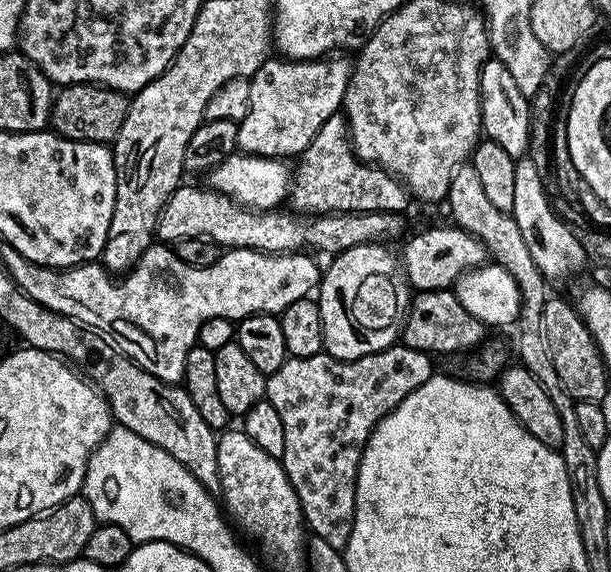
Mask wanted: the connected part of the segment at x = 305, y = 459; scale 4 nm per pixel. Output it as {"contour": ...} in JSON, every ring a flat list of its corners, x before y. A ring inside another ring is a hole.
{"contour":[[395,344,389,346,387,350,381,350,351,362,334,358,331,354,325,352,307,358,287,357,286,363,275,374,267,377,265,401,270,402,272,408,276,408,276,412,280,412,280,420,284,424,284,456,280,461,288,480,292,484,292,488,298,493,298,499,302,505,302,517,305,518,309,533,313,537,328,540,328,544,332,544,332,548,337,550,342,550,345,547,346,541,350,539,350,533,354,530,354,482,358,478,358,461,362,459,362,449,366,447,366,442,379,420,385,414,391,414,408,395,416,388,420,388,420,384,424,384,431,378,430,362,432,362,431,355,401,344]]}

